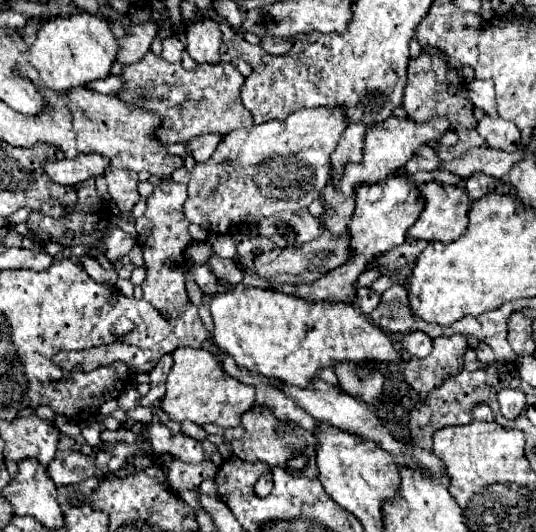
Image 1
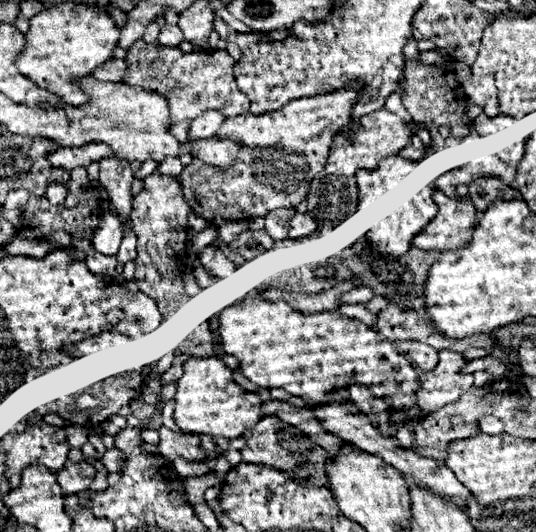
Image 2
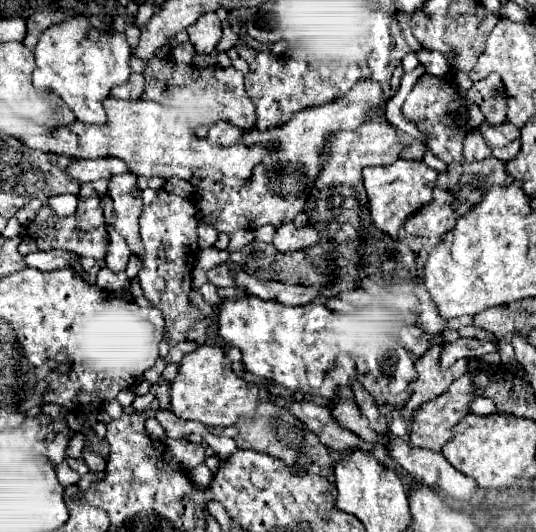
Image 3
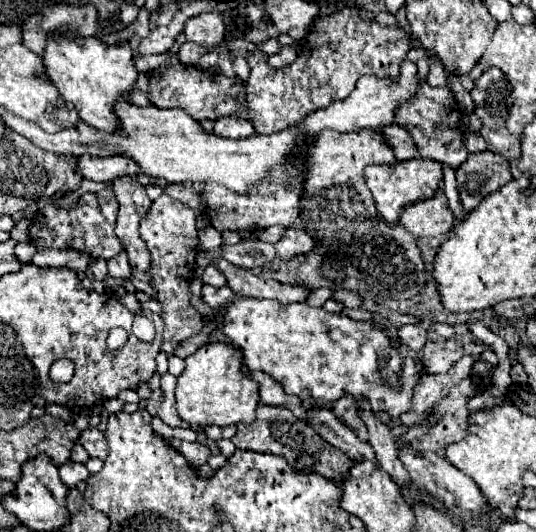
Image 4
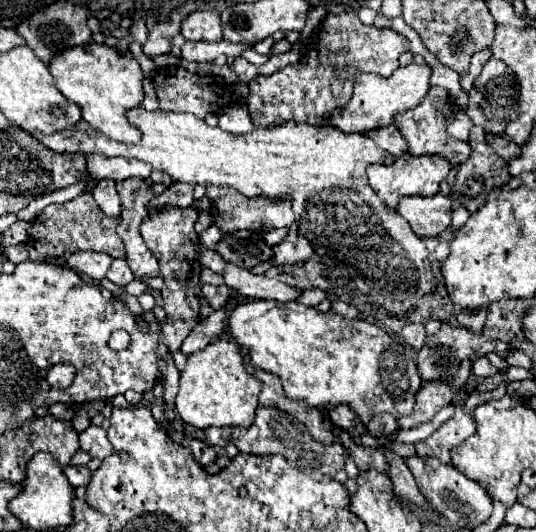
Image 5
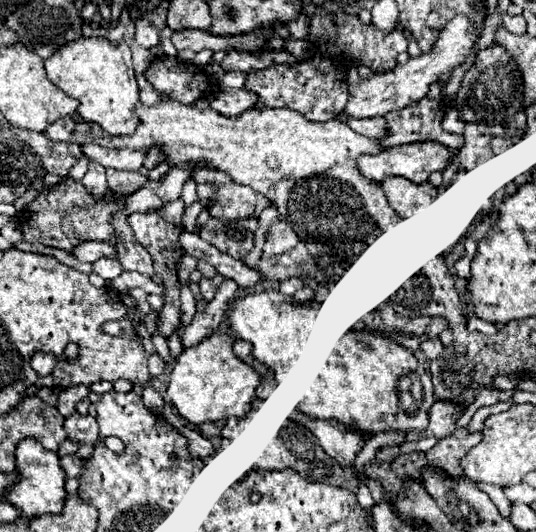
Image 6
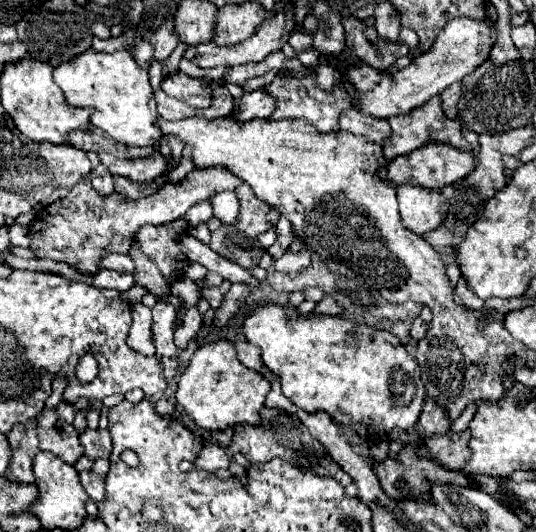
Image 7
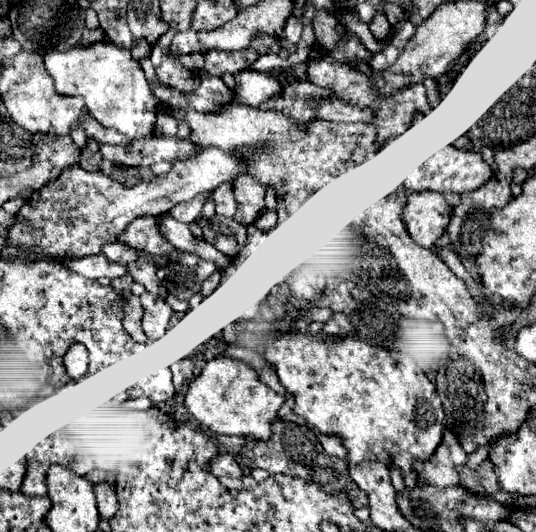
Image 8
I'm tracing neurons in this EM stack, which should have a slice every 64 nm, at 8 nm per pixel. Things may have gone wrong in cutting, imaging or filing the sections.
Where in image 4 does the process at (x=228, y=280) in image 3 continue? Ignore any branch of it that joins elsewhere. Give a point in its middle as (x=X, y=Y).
(x=211, y=276)

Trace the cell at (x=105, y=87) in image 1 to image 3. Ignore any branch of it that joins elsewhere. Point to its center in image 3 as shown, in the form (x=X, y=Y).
(x=134, y=90)

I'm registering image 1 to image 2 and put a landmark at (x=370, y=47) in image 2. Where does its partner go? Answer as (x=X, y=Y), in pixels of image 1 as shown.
(x=373, y=53)

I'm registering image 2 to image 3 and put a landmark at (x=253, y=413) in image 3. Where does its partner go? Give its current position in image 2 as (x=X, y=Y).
(x=258, y=423)

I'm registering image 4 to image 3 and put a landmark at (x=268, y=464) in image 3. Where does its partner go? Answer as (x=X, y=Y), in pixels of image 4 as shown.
(x=268, y=464)

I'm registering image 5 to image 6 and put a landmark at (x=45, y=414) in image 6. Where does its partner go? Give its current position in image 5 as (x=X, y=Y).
(x=60, y=429)

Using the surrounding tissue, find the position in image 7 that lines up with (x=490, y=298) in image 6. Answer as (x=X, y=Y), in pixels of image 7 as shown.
(x=472, y=280)

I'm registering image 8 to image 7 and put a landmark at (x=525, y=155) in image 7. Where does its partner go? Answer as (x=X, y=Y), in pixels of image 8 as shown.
(x=533, y=165)

